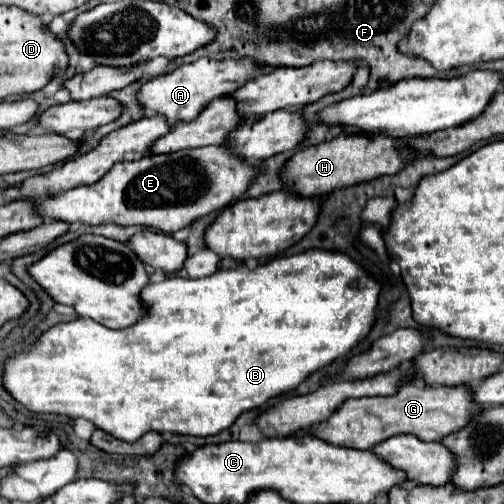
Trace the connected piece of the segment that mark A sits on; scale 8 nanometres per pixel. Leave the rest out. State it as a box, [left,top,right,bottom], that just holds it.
[136,58,258,128]

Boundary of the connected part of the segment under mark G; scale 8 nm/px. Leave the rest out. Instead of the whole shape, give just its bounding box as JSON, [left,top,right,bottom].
[310,384,480,450]

